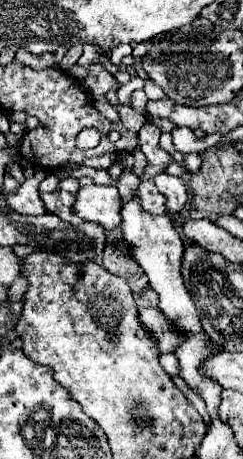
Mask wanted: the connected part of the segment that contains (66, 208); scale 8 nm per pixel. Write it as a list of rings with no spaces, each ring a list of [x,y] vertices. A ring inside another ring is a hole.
[[[55,190],[51,194],[43,194],[43,200],[51,214],[57,214],[61,220],[71,222],[71,216],[73,216],[73,194],[71,192]]]

